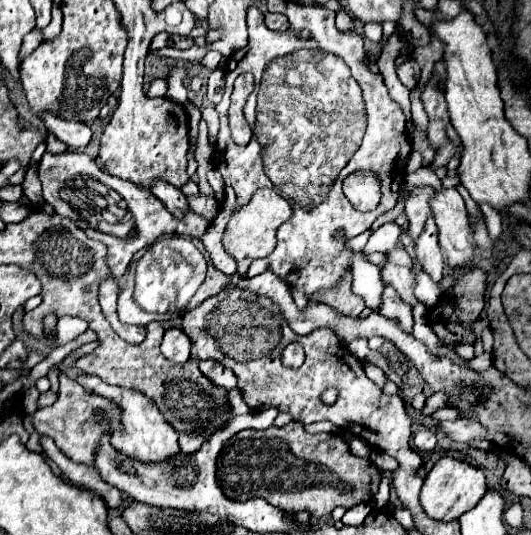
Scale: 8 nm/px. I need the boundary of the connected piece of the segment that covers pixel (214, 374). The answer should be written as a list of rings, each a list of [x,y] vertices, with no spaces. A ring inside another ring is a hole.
[[[203,360],[199,362],[199,370],[203,372],[203,376],[207,376],[215,386],[223,388],[223,390],[233,390],[237,386],[235,374],[229,368],[219,368],[219,364],[215,364],[213,360]]]

